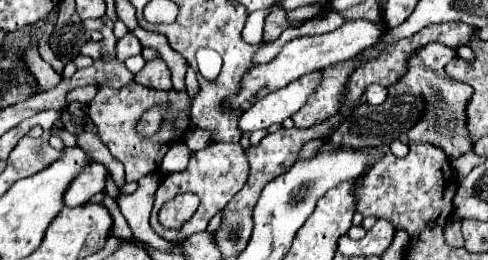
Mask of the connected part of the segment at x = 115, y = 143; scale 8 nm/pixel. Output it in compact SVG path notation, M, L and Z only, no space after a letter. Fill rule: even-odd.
M129 83L121 89L109 89L109 87L99 87L97 95L93 97L93 101L87 105L87 117L91 119L91 123L99 129L99 137L103 139L103 143L109 147L109 151L113 153L113 157L117 157L123 165L125 165L125 181L137 182L143 175L157 171L161 167L161 159L166 154L169 147L179 141L181 137L173 133L173 120L167 121L169 129L163 125L163 129L155 135L155 137L139 137L137 133L137 123L141 119L141 115L145 111L149 111L155 105L169 105L167 111L167 119L177 116L181 111L191 110L192 103L186 91L155 91L155 89L147 89L141 87L137 83ZM167 129L167 133L165 133ZM169 137L169 141L167 141Z

